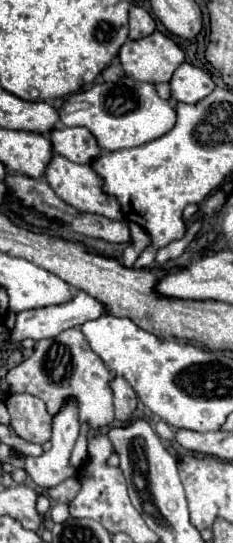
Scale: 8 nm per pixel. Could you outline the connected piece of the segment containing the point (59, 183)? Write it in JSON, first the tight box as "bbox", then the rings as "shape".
{"bbox":[45,154,123,220],"shape":[[[53,154],[53,158],[49,160],[47,168],[45,168],[45,180],[49,182],[49,186],[53,188],[53,192],[67,202],[69,206],[77,208],[79,212],[91,212],[91,214],[101,214],[109,220],[123,220],[123,214],[119,210],[119,204],[113,196],[103,194],[101,190],[101,178],[93,172],[93,168],[89,164],[75,164],[59,154]]]}

